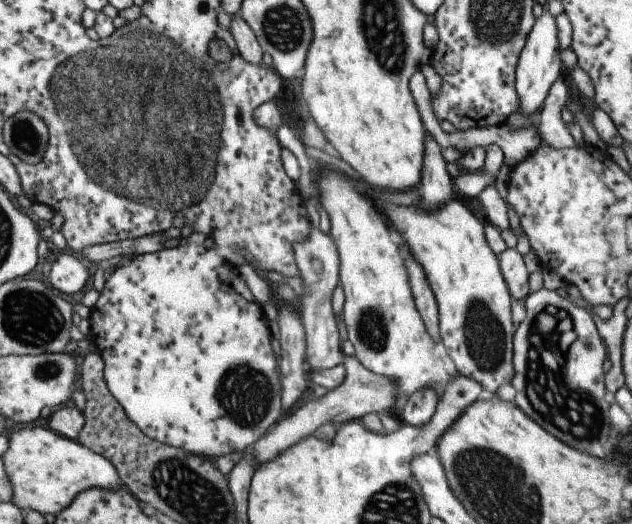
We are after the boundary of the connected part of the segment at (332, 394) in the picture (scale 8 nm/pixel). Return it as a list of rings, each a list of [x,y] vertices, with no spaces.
[[[354,355],[345,356],[341,365],[344,370],[344,379],[338,387],[328,390],[323,397],[315,401],[301,405],[295,413],[291,413],[285,419],[279,419],[271,429],[268,429],[258,441],[249,447],[255,469],[273,461],[290,446],[310,437],[324,424],[341,425],[352,420],[359,421],[367,413],[387,414],[390,409],[395,409],[396,386],[392,380],[369,372]]]

